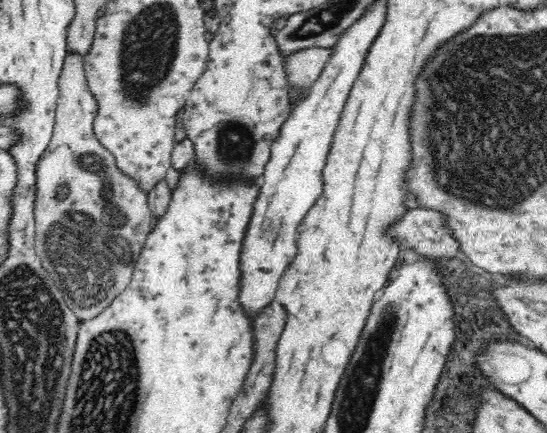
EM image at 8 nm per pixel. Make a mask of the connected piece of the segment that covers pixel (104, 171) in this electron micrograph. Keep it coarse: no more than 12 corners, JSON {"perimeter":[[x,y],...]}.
{"perimeter":[[65,57],[35,165],[34,245],[68,307],[129,284],[152,212]]}

